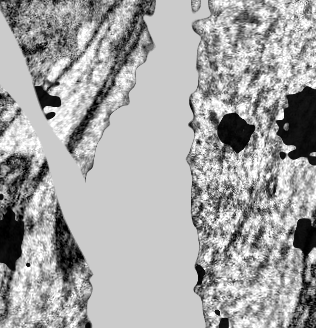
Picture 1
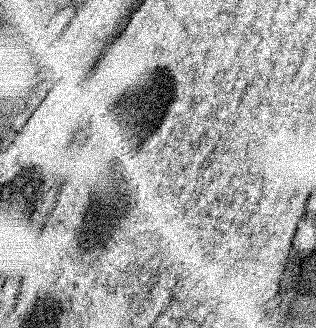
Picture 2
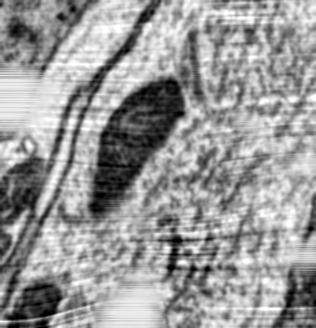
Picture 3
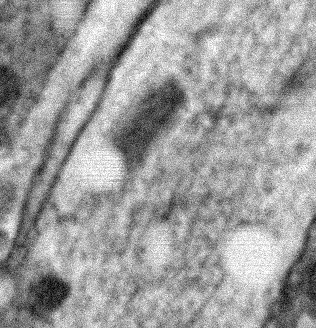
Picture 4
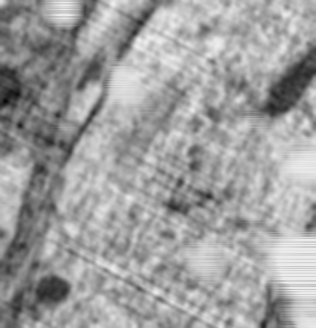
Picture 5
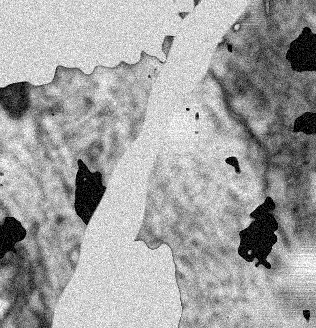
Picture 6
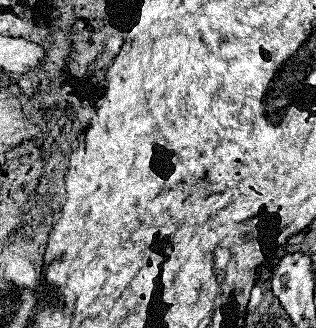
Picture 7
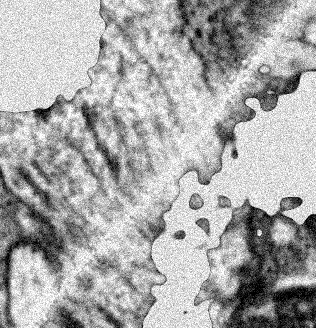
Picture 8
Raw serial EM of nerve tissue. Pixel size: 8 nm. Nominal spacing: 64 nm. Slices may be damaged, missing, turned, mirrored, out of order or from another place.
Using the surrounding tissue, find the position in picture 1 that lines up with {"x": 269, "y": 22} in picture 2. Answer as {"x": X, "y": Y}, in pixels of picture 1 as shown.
{"x": 291, "y": 29}

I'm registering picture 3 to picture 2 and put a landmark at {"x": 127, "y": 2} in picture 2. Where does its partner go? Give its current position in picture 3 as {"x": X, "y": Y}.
{"x": 137, "y": 11}

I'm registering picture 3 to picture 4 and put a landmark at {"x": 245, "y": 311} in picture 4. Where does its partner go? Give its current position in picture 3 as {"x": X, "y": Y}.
{"x": 251, "y": 315}

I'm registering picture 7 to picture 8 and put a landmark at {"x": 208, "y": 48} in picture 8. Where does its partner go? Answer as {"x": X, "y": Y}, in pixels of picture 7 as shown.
{"x": 110, "y": 50}

